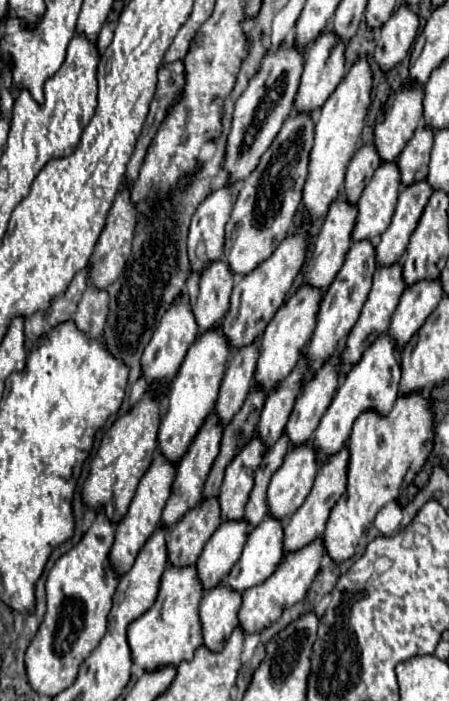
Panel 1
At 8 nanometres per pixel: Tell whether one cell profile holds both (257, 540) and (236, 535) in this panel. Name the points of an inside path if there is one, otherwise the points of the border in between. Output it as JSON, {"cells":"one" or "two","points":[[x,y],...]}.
{"cells":"two","points":[[225,582],[231,568],[239,561],[240,555],[243,553],[243,548],[247,543],[247,536],[250,531]]}

